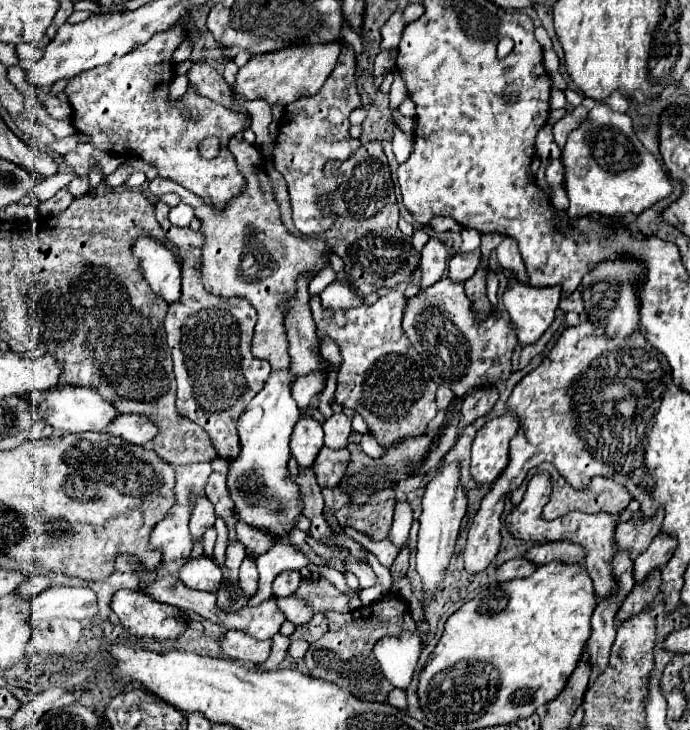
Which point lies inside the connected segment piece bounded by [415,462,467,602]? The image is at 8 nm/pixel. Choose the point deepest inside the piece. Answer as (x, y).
(444, 503)

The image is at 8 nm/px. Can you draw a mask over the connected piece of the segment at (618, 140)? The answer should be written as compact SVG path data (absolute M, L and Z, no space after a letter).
M603 102L595 104L579 130L571 132L561 160L565 164L565 188L569 196L567 214L571 220L593 212L603 216L637 216L673 194L667 174L663 176L663 166L649 150L645 150L633 132L631 118L611 110Z

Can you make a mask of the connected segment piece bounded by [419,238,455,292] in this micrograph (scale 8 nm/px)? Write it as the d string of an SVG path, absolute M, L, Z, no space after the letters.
M431 238L421 254L421 292L429 286L433 286L445 272L447 268L447 256L453 254L455 250L439 242L437 238Z

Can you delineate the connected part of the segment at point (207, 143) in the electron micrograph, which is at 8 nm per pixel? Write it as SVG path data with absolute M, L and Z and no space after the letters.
M209 137L199 144L199 151L203 158L212 159L219 154L220 141L217 137Z

